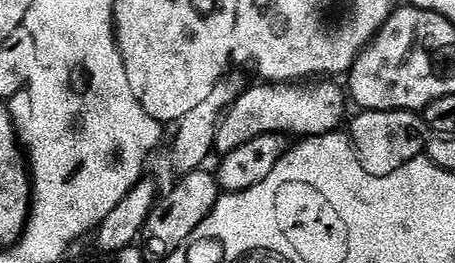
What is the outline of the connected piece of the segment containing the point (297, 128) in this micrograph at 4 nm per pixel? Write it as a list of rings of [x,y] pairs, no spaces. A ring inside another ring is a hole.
[[[311,80],[306,84],[248,85],[219,119],[215,128],[214,149],[220,155],[228,154],[233,152],[233,148],[241,148],[241,144],[249,144],[249,140],[257,140],[257,136],[262,134],[314,136],[338,131],[349,102],[344,91],[339,91],[335,84],[331,80]]]

